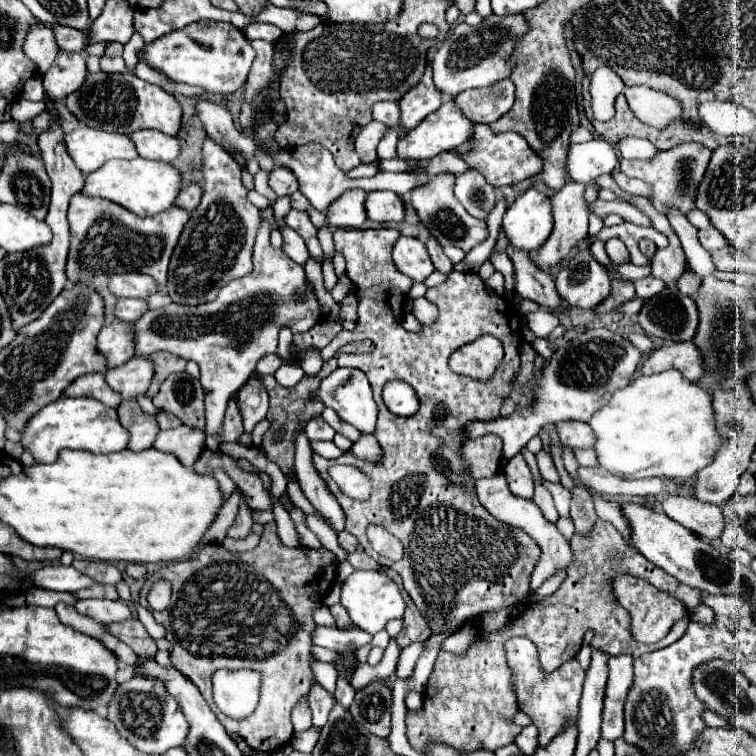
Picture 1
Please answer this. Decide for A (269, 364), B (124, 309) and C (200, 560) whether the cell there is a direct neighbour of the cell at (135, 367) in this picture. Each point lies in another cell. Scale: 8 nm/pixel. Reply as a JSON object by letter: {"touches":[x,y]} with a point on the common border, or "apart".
{"A":"apart","B":"apart","C":"apart"}

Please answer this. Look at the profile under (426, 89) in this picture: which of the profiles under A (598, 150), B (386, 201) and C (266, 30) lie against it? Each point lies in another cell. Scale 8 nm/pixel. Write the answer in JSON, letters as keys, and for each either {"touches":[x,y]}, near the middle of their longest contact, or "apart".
{"A":"apart","B":"apart","C":"apart"}

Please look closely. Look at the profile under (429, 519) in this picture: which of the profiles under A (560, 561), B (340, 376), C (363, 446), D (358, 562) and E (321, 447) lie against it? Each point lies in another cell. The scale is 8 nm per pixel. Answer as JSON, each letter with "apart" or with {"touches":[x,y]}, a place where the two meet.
{"A":{"touches":[512,525]},"B":{"touches":[372,391]},"C":{"touches":[369,461]},"D":{"touches":[373,558]},"E":{"touches":[328,458]}}

